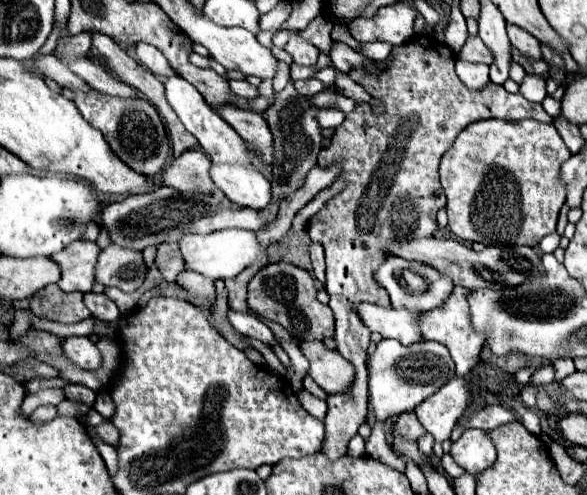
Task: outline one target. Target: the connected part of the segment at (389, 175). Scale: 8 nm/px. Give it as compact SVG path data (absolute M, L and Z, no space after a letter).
M416 35L404 45L394 47L390 57L392 61L386 61L378 71L374 71L378 63L372 59L348 71L350 79L386 105L386 115L368 115L368 103L358 103L352 113L346 113L344 123L334 129L330 147L318 155L318 165L338 165L338 177L346 179L346 187L328 199L308 223L310 239L320 243L326 253L326 291L336 319L334 339L338 351L356 367L352 389L342 395L328 395L326 435L320 451L332 461L346 455L348 441L366 421L366 349L370 345L370 331L356 317L356 303L391 307L388 293L376 287L378 283L374 279L376 269L388 257L388 245L394 241L432 237L436 233L436 213L446 205L438 179L442 155L450 149L460 129L480 119L502 117L510 121L536 119L552 123L552 117L540 103L526 101L520 93L508 93L506 97L502 85L490 81L484 91L466 89L456 77L454 53L448 45L436 43L432 37Z

